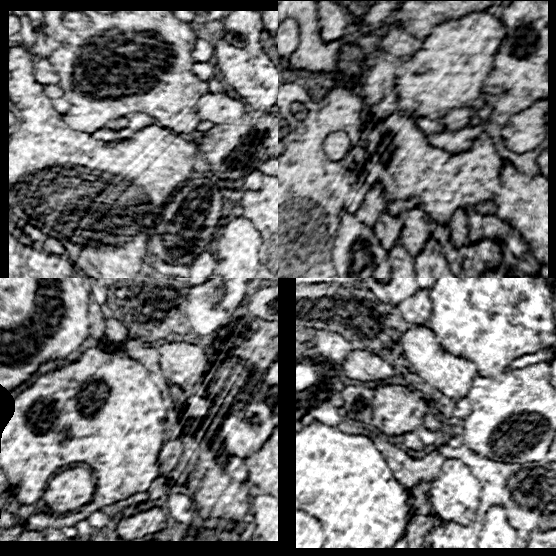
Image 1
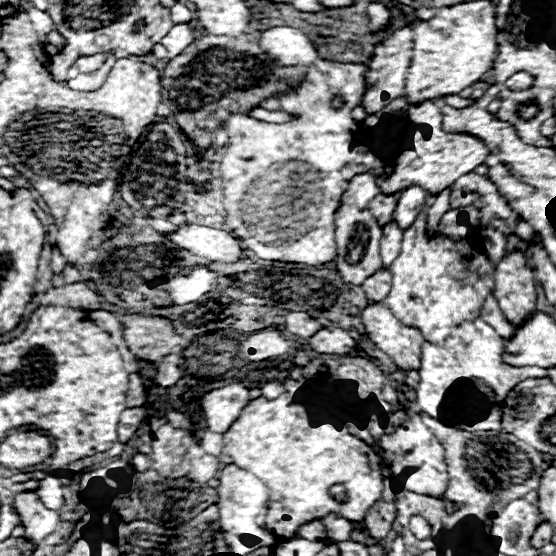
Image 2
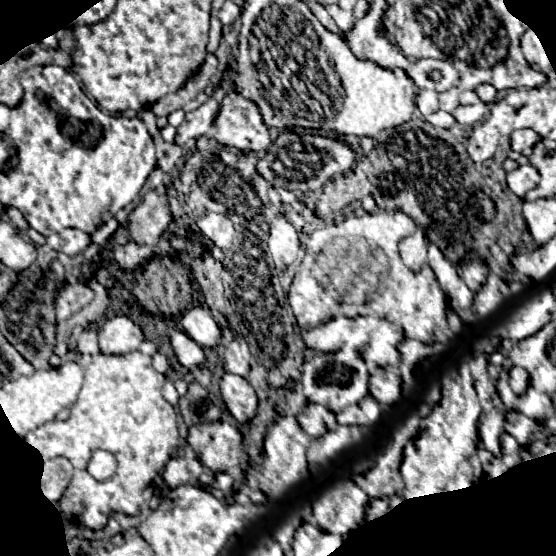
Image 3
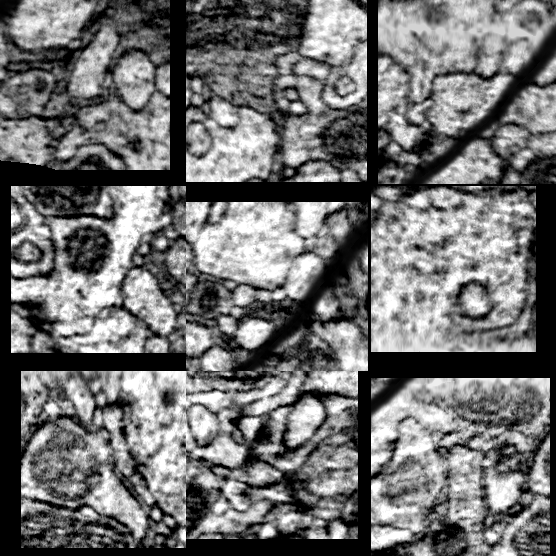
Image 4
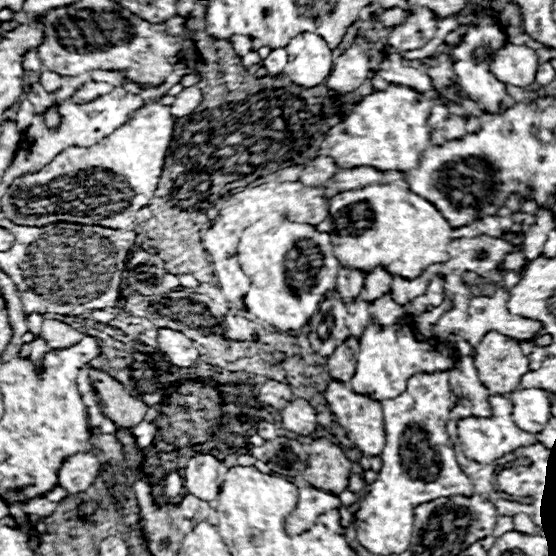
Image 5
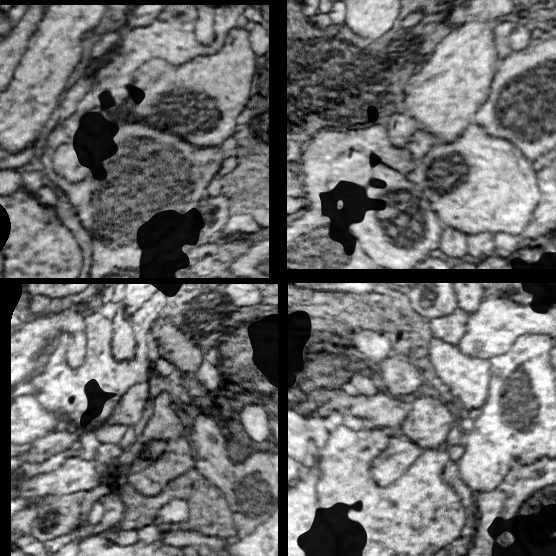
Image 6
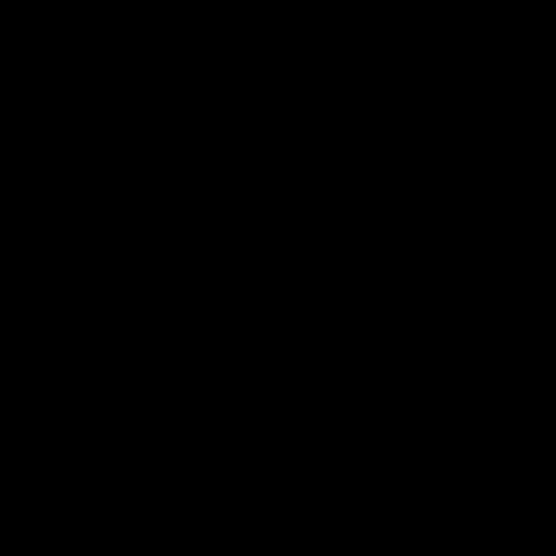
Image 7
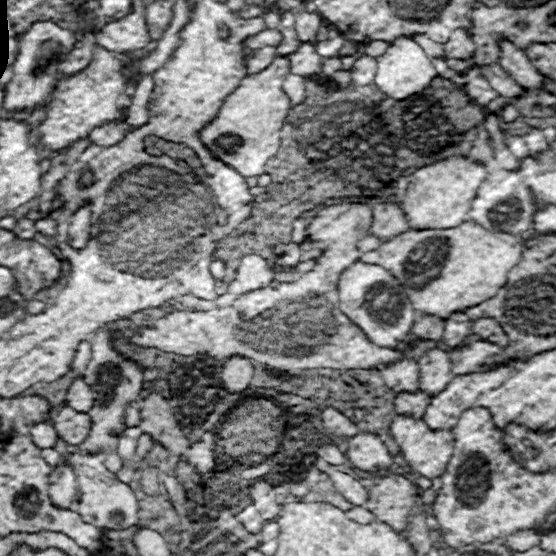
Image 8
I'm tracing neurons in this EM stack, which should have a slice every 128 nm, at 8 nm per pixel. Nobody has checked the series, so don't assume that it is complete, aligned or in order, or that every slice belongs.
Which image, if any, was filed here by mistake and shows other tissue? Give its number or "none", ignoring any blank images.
none

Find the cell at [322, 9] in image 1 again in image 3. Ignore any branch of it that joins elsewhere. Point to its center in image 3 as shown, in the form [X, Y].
[543, 218]

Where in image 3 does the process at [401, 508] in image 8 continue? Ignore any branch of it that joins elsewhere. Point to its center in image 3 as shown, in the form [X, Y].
[216, 446]

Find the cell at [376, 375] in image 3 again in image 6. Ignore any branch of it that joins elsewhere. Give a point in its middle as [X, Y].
[454, 244]

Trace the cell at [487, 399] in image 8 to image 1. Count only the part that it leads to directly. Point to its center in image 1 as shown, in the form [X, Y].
[489, 321]

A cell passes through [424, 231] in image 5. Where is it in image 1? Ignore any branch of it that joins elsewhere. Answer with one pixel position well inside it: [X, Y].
[412, 176]

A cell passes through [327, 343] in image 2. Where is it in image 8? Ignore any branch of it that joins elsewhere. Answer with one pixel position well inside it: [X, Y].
[367, 451]

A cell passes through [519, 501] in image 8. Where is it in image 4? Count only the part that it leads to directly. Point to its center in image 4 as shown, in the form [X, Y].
[92, 253]

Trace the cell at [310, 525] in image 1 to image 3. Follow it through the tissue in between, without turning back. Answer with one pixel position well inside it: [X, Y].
[21, 405]

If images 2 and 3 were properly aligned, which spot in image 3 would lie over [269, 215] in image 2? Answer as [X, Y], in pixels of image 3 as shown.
[339, 263]

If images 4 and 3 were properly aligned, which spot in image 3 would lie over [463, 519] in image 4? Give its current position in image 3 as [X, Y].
[351, 191]

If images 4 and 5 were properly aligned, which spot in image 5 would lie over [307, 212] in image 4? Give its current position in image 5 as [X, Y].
[208, 527]

